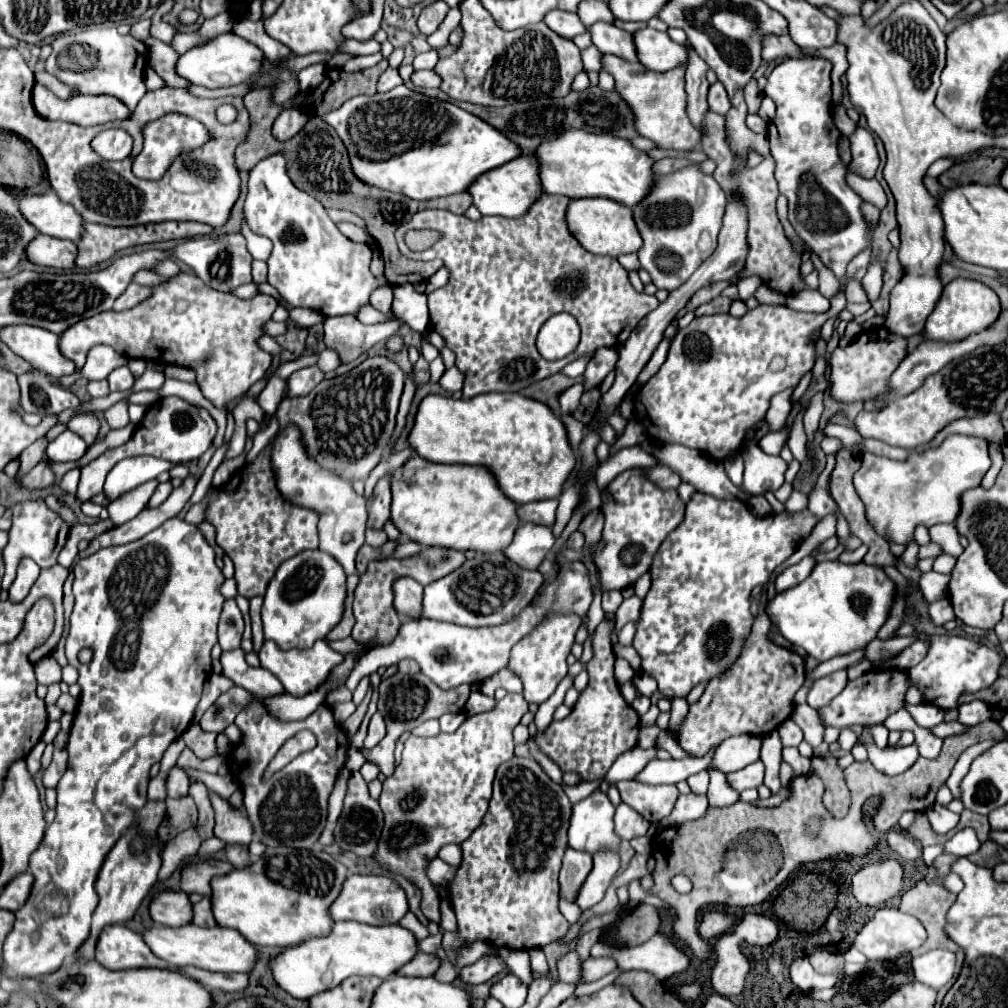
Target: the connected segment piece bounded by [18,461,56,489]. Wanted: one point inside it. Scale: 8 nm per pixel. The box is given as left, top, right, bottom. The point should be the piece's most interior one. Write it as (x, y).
(41, 476)

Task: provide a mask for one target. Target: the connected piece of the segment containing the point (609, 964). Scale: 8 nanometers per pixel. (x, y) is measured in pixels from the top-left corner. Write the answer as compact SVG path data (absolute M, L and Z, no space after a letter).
M589 957L582 963L581 984L594 983L602 979L604 975L612 973L617 968L616 962L611 958L592 958Z

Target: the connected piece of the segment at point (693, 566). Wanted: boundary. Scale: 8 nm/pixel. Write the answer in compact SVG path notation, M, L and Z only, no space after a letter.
M694 493L692 495L692 499L686 505L686 513L684 513L682 523L676 527L676 531L672 531L672 535L668 535L668 539L664 539L664 543L660 545L660 549L654 555L654 563L650 567L652 587L650 587L646 599L644 599L642 615L640 615L640 621L636 623L636 635L634 635L634 643L632 643L634 649L642 657L642 671L656 679L658 691L662 695L668 695L668 697L686 697L696 685L708 683L710 679L714 679L718 675L724 675L724 671L728 671L736 663L736 659L740 657L740 651L744 647L744 639L748 637L748 631L750 631L752 621L754 621L754 617L750 613L750 593L752 593L752 589L758 583L768 583L770 581L770 577L776 571L776 567L780 567L798 549L800 541L810 535L810 531L812 531L812 527L816 523L818 523L818 519L814 519L808 513L808 509L802 511L802 513L780 513L780 515L770 515L770 517L764 517L764 519L756 519L748 511L748 505L744 501L740 501L740 499L720 501L720 499L714 499L714 497L706 495L706 493Z

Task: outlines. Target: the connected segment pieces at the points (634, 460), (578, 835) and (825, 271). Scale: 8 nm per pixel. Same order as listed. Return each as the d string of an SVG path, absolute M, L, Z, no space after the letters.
M626 447L610 455L596 471L596 483L600 493L608 489L608 485L626 469L630 467L654 467L656 459L652 459L650 453L646 453L642 447Z
M600 789L572 807L568 845L576 851L594 855L596 851L620 849L620 837L614 831L614 805Z
M810 251L810 257L812 257L814 267L818 270L818 291L827 299L831 299L834 296L834 293L838 291L838 285L840 285L840 283L838 283L838 279L836 279L836 275L820 261L820 257L818 257L814 251Z

